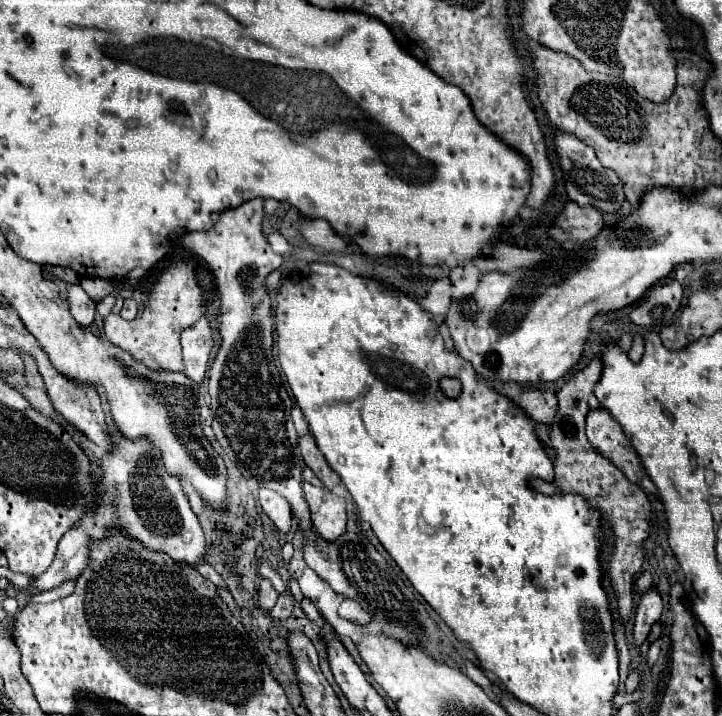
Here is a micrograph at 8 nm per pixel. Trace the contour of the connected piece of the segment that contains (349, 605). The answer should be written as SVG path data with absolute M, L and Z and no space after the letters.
M343 600L341 608L338 610L339 616L349 620L349 622L355 622L355 624L365 624L371 620L371 616L353 600Z

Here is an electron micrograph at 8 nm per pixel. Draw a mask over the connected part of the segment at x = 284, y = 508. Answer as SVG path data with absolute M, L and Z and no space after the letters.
M261 488L259 490L259 502L263 512L271 518L271 522L277 526L281 534L287 534L291 530L291 508L283 496L279 496L273 490Z

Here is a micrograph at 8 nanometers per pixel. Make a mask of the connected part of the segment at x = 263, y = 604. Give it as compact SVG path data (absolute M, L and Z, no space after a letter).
M261 580L259 590L257 590L257 604L259 604L259 608L271 610L271 608L275 606L275 602L277 602L277 592L275 592L275 588L271 586L269 580Z

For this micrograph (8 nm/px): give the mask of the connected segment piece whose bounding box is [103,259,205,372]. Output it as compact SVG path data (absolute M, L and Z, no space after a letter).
M188 259L173 261L169 268L163 268L159 273L161 276L157 276L153 282L145 312L135 320L127 322L121 316L105 316L103 332L107 340L127 350L129 354L135 356L135 360L143 362L149 368L183 372L179 334L181 330L195 324L205 312L205 300L195 280L195 266L195 262Z

